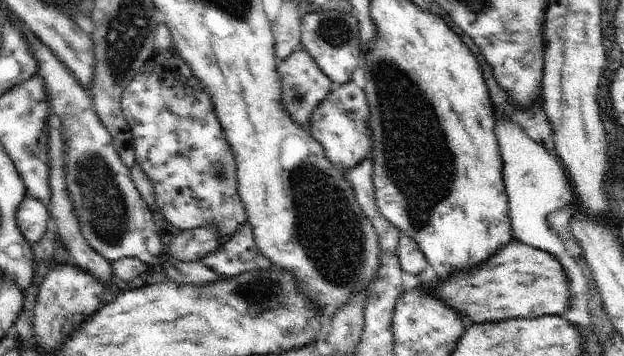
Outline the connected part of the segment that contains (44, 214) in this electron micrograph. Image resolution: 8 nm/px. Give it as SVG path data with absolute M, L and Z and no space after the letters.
M25 198L16 211L16 225L31 245L43 238L51 226L50 220L45 203L33 198Z

